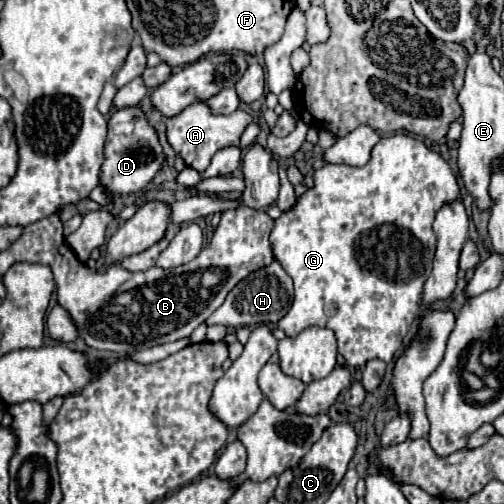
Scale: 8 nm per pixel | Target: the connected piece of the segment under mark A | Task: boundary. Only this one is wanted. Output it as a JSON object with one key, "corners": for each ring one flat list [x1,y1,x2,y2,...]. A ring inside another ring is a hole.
{"corners":[[196,102,192,106,188,106,184,112,180,112,178,116,166,120,166,138,168,138,170,146,182,156,186,166,204,170,204,168,208,168,210,158,218,150,228,148,228,146,240,146,240,136,250,122,252,122,252,116,244,110,236,110,228,116,222,116,222,114,212,114,212,110,208,110,208,104]]}

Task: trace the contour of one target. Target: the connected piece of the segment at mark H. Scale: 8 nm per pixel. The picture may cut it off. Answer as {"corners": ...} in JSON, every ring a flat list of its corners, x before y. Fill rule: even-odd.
{"corners":[[272,262,270,266,264,266,250,276,246,276,242,282,238,282,232,292,228,294,226,302,206,320,206,324,224,324,224,326,250,326,250,324,268,324,278,322,292,306,294,288,292,278,284,272,280,262]]}

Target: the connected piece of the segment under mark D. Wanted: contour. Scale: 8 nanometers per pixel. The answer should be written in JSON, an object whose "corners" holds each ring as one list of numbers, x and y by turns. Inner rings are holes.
{"corners":[[134,108,116,110,108,120,108,138,104,146,104,164,102,164,102,178,104,184,114,194,130,194,142,190,160,170,164,162,162,146,158,144,156,130,148,124,146,114],[144,150,148,154,144,154]]}

